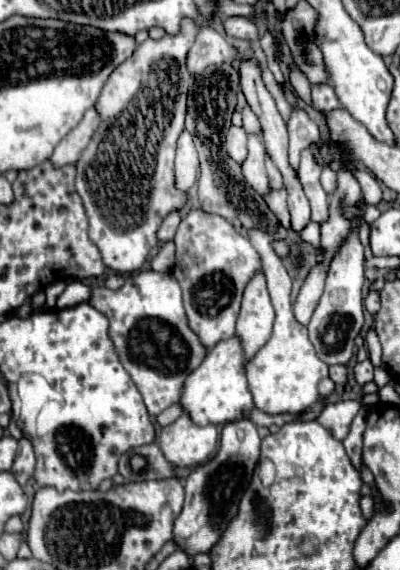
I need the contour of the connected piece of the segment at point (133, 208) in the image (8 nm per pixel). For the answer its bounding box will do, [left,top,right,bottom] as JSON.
[76,18,196,274]

